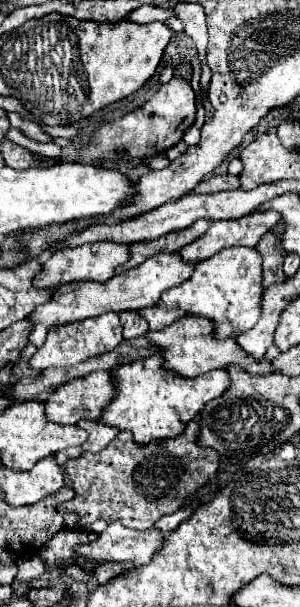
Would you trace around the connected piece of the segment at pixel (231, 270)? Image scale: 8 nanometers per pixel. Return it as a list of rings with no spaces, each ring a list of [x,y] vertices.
[[[232,246],[208,260],[196,264],[190,280],[162,294],[162,304],[178,306],[190,314],[206,316],[216,322],[216,336],[224,338],[230,334],[242,334],[250,330],[262,310],[262,256],[256,248]]]

